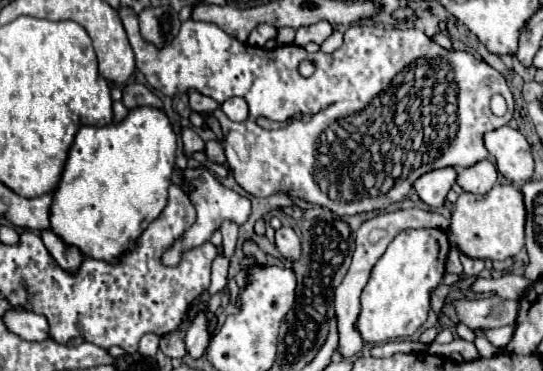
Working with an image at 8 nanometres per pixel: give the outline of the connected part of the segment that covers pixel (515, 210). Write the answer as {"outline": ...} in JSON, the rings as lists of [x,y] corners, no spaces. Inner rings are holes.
{"outline":[[[497,183],[489,193],[485,193],[481,199],[475,199],[473,193],[461,193],[453,215],[451,215],[451,237],[455,245],[469,257],[479,257],[479,259],[491,259],[491,261],[505,261],[509,257],[515,257],[523,249],[523,227],[525,227],[525,203],[523,203],[523,193],[515,189],[509,183]]]}

